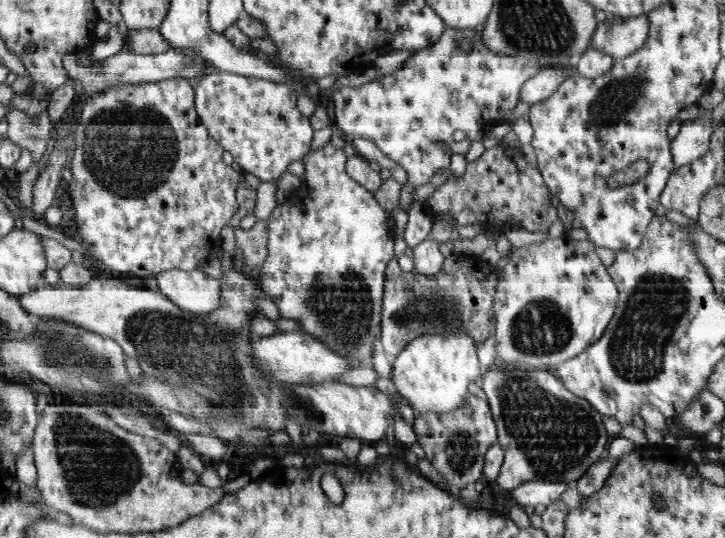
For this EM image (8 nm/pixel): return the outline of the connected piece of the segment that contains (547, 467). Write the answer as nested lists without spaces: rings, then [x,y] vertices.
[[[491,364],[491,368],[483,374],[481,390],[483,396],[489,400],[489,408],[493,410],[493,420],[497,424],[497,442],[505,456],[499,476],[493,480],[499,490],[513,492],[515,488],[521,488],[521,484],[529,482],[571,484],[577,482],[591,468],[593,462],[599,462],[597,458],[607,446],[607,432],[603,428],[601,416],[593,408],[593,404],[589,404],[589,400],[583,400],[569,392],[555,374]]]

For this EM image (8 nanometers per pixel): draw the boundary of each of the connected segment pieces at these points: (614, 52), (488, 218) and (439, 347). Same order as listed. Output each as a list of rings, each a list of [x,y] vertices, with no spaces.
[[[611,16],[605,22],[599,22],[593,34],[593,48],[601,50],[615,60],[623,60],[645,46],[649,38],[649,16],[617,18]]]
[[[495,146],[481,154],[477,162],[471,162],[463,178],[445,176],[441,188],[425,208],[429,218],[451,214],[457,220],[457,228],[475,228],[483,234],[503,234],[511,228],[523,228],[525,232],[547,232],[553,220],[557,220],[557,208],[551,206],[553,194],[545,186],[545,180],[523,160],[523,154],[517,148]]]
[[[469,332],[421,336],[411,346],[407,346],[401,356],[397,356],[393,368],[387,372],[393,380],[391,386],[397,386],[399,396],[403,396],[411,404],[417,416],[423,416],[427,412],[449,414],[465,408],[471,394],[471,380],[483,374],[475,358],[473,338],[469,336]]]

